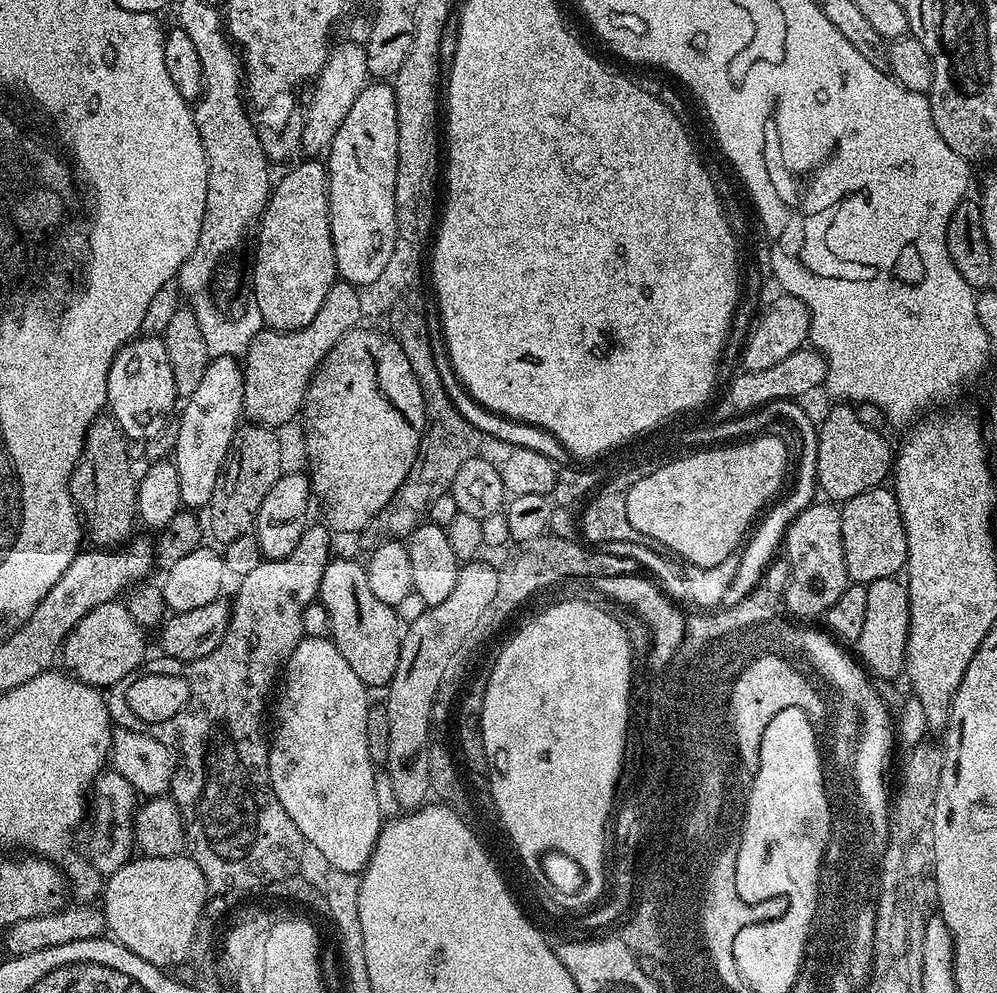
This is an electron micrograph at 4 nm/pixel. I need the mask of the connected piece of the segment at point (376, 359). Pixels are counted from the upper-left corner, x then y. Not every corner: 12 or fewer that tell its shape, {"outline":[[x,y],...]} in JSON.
{"outline":[[386,332],[351,334],[308,383],[311,495],[359,534],[426,427]]}

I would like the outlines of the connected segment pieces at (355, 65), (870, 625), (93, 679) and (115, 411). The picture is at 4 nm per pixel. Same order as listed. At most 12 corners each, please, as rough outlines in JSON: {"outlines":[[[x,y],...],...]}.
{"outlines":[[[364,56],[326,58],[304,117],[302,148],[320,154],[362,94]],[[907,585],[866,586],[866,617],[854,642],[873,677],[904,669]],[[111,600],[68,635],[62,664],[107,690],[145,663],[145,629]],[[160,336],[120,347],[107,411],[125,430],[178,403]]]}

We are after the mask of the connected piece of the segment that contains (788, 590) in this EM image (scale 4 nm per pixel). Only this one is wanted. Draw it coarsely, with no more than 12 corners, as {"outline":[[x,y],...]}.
{"outline":[[813,503],[784,535],[782,604],[823,617],[850,583],[840,509]]}

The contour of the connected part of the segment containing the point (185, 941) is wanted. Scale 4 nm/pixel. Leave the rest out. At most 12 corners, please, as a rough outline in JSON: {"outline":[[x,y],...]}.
{"outline":[[189,855],[107,877],[105,927],[156,967],[189,959],[210,892]]}

